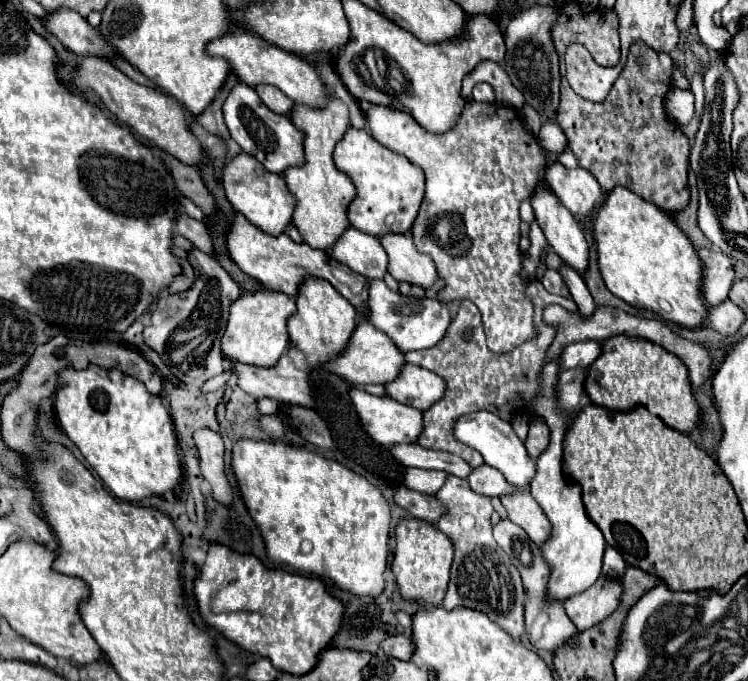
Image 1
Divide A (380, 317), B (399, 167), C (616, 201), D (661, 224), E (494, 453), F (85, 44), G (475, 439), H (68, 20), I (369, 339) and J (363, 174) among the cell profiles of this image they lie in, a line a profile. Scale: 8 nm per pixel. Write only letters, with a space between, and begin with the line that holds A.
A
B J
C D
E G
F H
I

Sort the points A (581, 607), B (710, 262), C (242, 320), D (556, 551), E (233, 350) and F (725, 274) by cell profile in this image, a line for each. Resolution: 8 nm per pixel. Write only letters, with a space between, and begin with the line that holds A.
A
B F
C E
D

